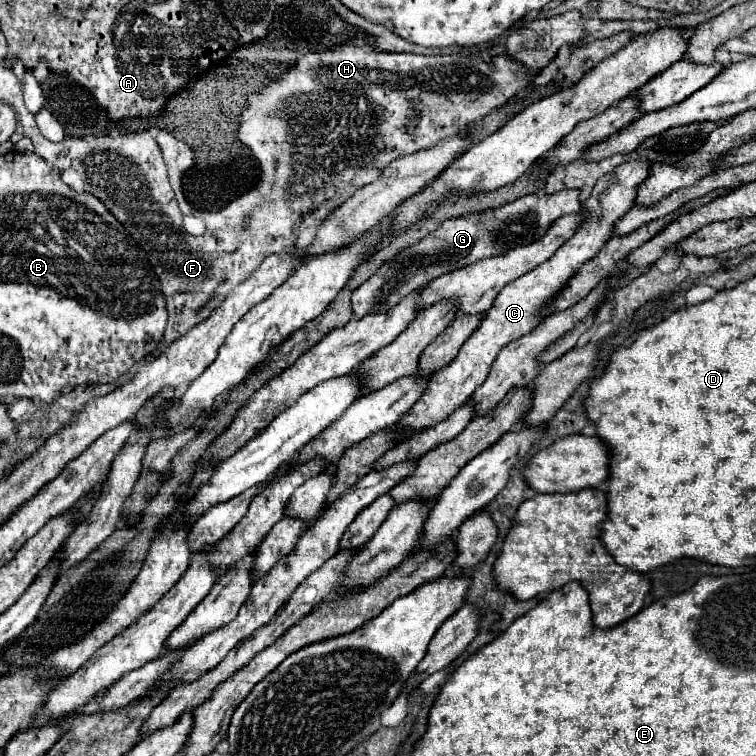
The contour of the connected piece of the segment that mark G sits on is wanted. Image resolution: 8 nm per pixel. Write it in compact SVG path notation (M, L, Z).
M560 190L556 194L522 196L512 204L450 218L420 242L414 242L392 256L386 264L378 268L374 276L370 276L356 292L352 292L352 312L360 320L366 314L390 310L404 296L426 286L440 274L470 266L482 258L500 256L508 250L514 250L516 246L532 244L534 240L544 236L552 222L558 220L562 214L574 214L580 210L582 206L578 200L578 190Z

